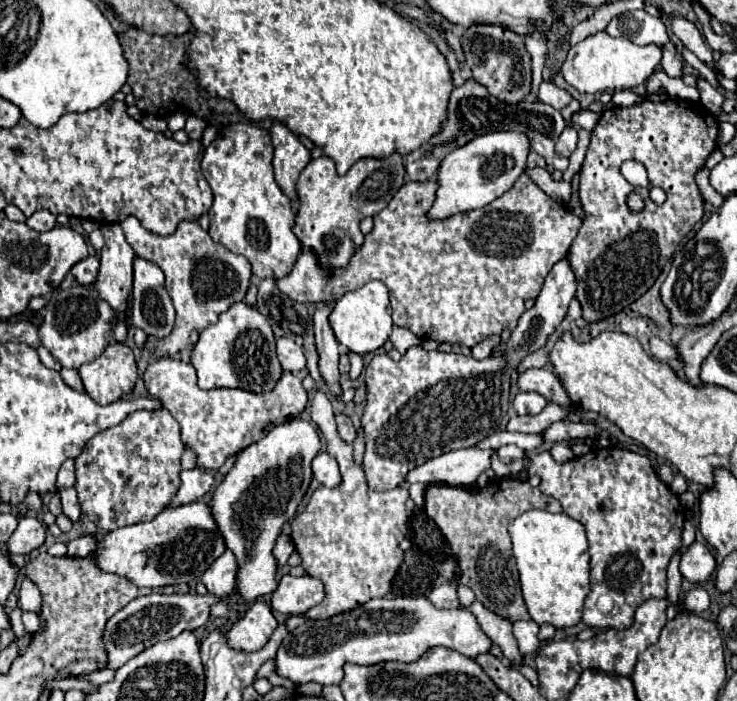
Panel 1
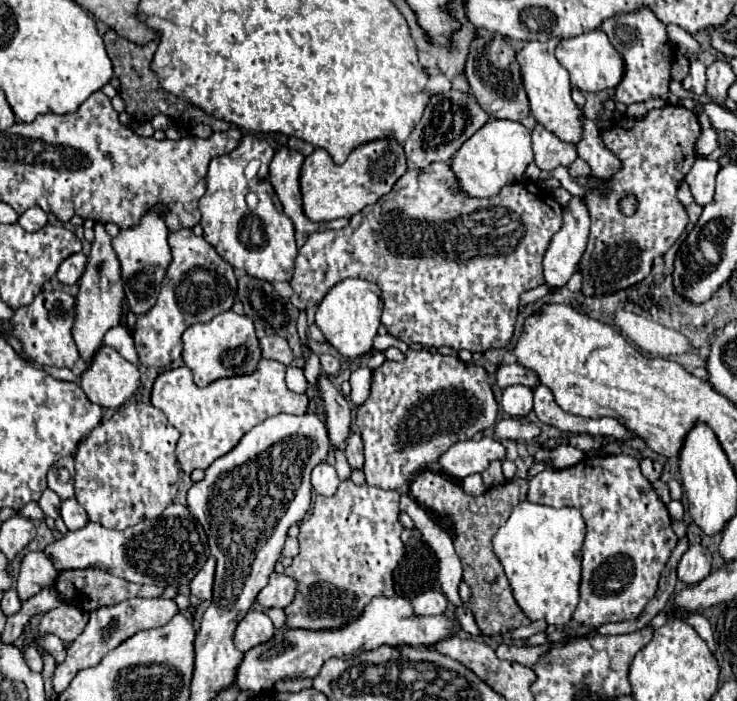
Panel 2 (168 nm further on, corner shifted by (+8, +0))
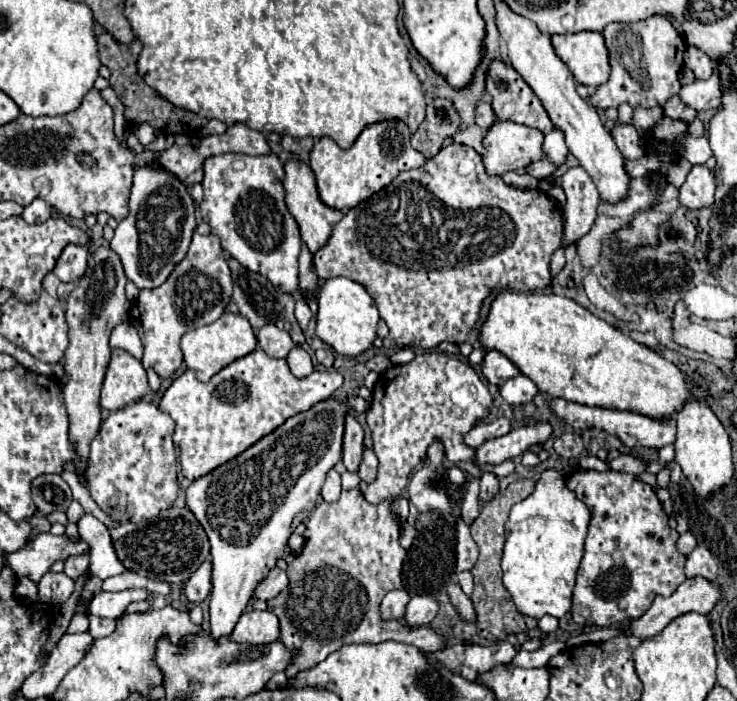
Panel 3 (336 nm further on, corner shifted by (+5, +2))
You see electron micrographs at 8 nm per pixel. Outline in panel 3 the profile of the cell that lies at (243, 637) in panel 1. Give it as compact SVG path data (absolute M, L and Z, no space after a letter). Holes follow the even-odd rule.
M250 610L240 616L236 622L230 640L238 644L270 644L280 638L280 628L278 628L278 618L270 610Z

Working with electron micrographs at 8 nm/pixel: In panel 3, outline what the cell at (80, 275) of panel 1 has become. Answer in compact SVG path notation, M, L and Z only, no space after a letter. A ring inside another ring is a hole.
M68 244L62 250L60 258L56 260L56 266L54 266L52 272L62 282L76 282L86 272L86 258L88 258L88 250L86 248L76 246L76 244Z

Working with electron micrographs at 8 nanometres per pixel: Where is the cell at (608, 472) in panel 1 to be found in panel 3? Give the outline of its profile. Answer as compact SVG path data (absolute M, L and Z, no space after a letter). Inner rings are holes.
M576 470L568 476L568 488L576 492L592 510L590 530L586 538L584 558L576 576L576 586L572 592L572 620L580 626L616 626L620 622L634 620L642 616L656 596L670 596L684 580L686 556L678 552L676 540L678 532L668 526L668 516L658 502L654 488L642 484L632 474L624 472L596 472L596 470Z

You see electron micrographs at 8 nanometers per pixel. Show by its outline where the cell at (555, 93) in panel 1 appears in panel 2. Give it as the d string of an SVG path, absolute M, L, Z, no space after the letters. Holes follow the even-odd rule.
M581 120L581 130L585 136L577 142L577 154L591 166L591 174L595 178L611 178L619 168L621 162L609 152L599 136L599 128L593 120Z

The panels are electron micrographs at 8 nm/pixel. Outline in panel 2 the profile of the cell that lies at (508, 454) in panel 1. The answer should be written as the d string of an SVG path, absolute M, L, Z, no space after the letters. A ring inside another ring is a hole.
M493 460L493 464L489 464L489 468L483 472L483 482L487 488L493 488L493 486L505 482L505 478L501 474L501 460Z

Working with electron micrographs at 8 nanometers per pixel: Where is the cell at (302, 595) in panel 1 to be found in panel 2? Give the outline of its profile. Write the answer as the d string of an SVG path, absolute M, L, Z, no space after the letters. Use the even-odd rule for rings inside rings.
M273 572L269 584L259 592L257 602L263 608L287 608L297 592L297 582L285 574Z

